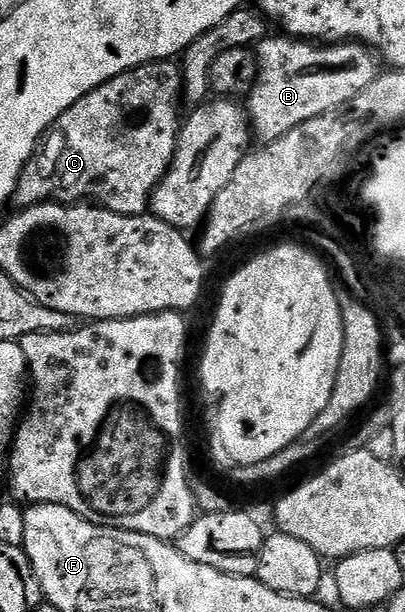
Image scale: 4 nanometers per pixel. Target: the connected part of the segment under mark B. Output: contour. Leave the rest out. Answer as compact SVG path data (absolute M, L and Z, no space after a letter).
M270 34L265 37L265 39L258 42L255 45L255 53L257 56L257 81L247 93L247 115L249 117L249 123L251 125L252 131L257 132L266 141L273 141L279 139L279 137L287 134L293 128L299 128L301 124L307 122L309 119L313 119L316 116L321 116L327 110L335 110L339 106L343 106L351 98L355 98L355 94L359 94L363 90L367 90L367 86L371 86L371 82L376 80L379 75L379 69L377 69L377 60L379 64L379 56L374 49L370 48L367 44L362 44L360 42L310 42L308 40L303 40L300 38L294 38L288 34L280 34L281 36L276 36L276 34Z

